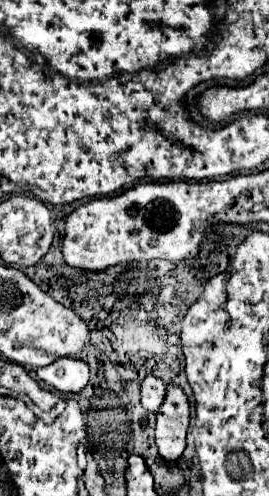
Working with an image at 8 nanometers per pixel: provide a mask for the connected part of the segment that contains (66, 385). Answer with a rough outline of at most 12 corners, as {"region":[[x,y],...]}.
{"region":[[65,358],[37,376],[59,392],[75,394],[89,384],[89,366]]}

